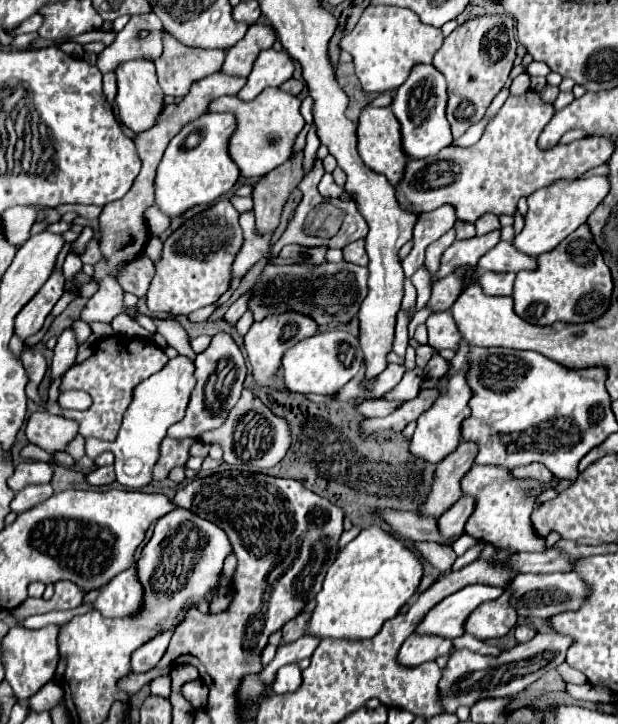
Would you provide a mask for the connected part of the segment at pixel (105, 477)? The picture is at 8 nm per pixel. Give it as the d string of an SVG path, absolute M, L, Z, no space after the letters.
M113 466L99 467L87 476L87 484L91 484L91 486L109 486L113 482L115 482Z

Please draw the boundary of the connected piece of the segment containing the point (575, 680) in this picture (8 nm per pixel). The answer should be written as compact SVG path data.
M563 662L563 664L559 665L557 670L561 677L566 680L566 682L577 685L582 685L587 682L587 678L583 673L575 670L574 668L570 668L566 662Z

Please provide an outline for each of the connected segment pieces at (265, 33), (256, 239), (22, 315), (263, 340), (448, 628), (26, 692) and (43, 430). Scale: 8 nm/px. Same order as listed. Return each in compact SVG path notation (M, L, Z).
M259 22L251 24L251 28L243 36L243 40L239 40L233 48L227 50L221 72L233 74L233 76L249 76L259 52L271 48L275 40L277 40L277 34L275 34L273 26L259 24Z
M253 212L241 214L239 223L244 231L244 243L232 264L232 279L243 277L263 257L269 259L272 249L270 241L273 232L263 236L258 235L256 233Z
M53 272L49 276L49 280L43 284L43 288L27 302L27 306L15 318L15 334L17 336L21 336L25 340L41 330L47 314L51 312L55 302L61 298L61 294L65 290L63 286L65 286L63 274Z
M285 312L281 316L267 316L267 320L255 322L245 336L245 350L247 350L249 362L251 362L251 374L255 378L255 384L259 388L271 388L277 392L287 390L287 386L283 384L283 378L279 376L281 358L291 346L295 346L297 342L301 342L303 338L309 338L313 334L317 334L315 320L311 320L307 316L299 316L297 312Z
M485 584L465 586L459 592L441 600L417 626L417 632L437 634L451 640L459 638L463 636L463 624L467 616L483 602L497 600L501 594L503 588L495 588L495 586L485 586Z
M13 626L9 634L3 638L3 662L5 662L5 680L11 684L15 696L19 700L29 700L41 686L51 682L55 676L55 668L59 662L59 626L45 626L39 630L27 630L21 626Z
M35 412L25 424L25 432L31 444L43 448L49 454L65 452L67 444L77 436L79 422L49 412Z

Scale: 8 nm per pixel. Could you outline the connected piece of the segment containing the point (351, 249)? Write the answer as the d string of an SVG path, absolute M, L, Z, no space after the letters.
M357 240L353 244L347 244L343 248L343 260L357 264L357 266L367 266L369 258L367 258L367 252L365 252L365 240Z

